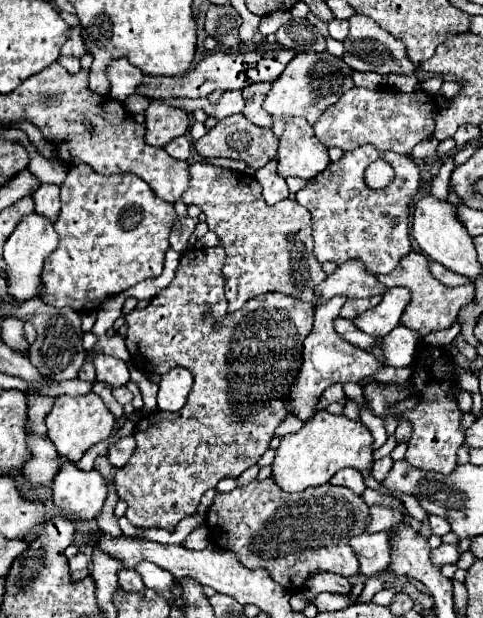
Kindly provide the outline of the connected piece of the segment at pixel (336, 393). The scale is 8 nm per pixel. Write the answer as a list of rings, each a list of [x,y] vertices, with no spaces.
[[[333,384],[327,388],[327,390],[325,390],[323,396],[321,397],[321,400],[319,400],[319,404],[317,404],[317,412],[319,410],[325,410],[329,404],[332,404],[334,402],[338,402],[343,405],[347,402],[347,397],[344,394],[342,384]]]

